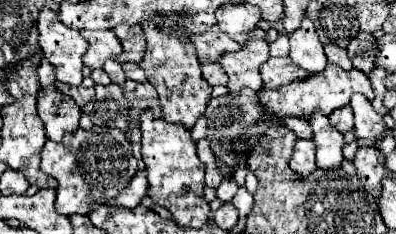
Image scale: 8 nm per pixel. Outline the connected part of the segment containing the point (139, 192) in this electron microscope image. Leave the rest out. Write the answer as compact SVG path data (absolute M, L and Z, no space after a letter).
M138 171L134 177L132 177L132 183L128 183L128 187L116 195L114 199L108 199L106 203L108 205L118 205L118 207L138 207L140 201L146 197L148 193L148 179L146 179L146 171Z

